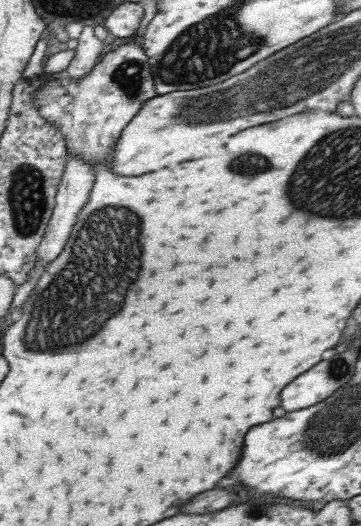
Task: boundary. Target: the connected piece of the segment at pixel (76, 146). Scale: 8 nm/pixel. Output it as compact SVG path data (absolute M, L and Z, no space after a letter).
M132 40L106 53L87 76L75 80L61 74L44 84L37 93L36 106L50 125L65 134L69 152L92 166L109 165L118 140L134 116L142 110L144 103L158 96L152 70L144 46Z

